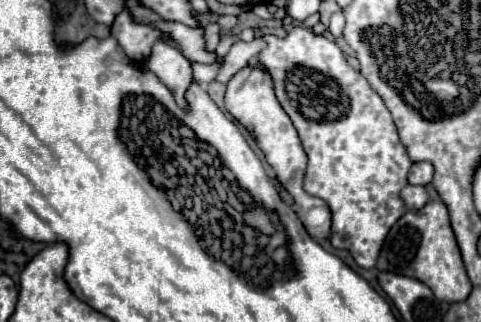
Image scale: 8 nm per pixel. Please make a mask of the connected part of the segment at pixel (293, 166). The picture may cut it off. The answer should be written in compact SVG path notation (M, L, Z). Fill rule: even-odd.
M251 66L241 68L227 84L225 108L237 122L247 126L247 130L255 136L257 146L263 150L267 162L275 170L277 180L293 196L301 214L307 214L313 208L327 208L327 204L321 198L315 198L303 190L303 170L307 166L307 154L301 146L301 140L297 136L293 122L289 120L285 110L279 106L275 92L271 90L271 76L267 74L267 70L251 68Z

